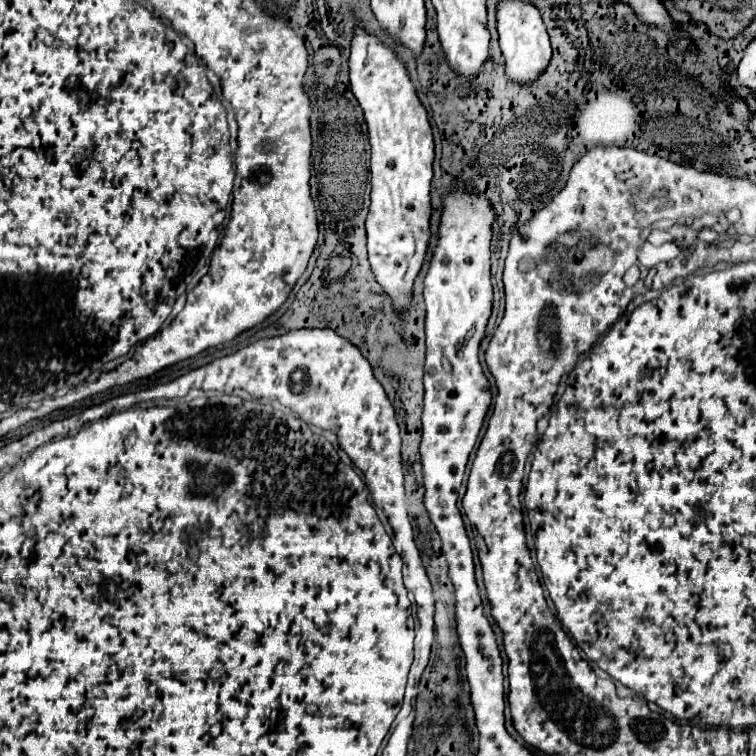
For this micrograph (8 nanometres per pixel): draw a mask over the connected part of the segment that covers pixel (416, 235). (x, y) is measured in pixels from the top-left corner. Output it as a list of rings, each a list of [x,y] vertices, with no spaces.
[[[361,26],[353,28],[351,38],[351,56],[349,56],[349,82],[351,92],[363,108],[365,122],[369,126],[371,142],[371,206],[367,214],[367,248],[369,262],[375,272],[377,282],[393,298],[397,312],[405,310],[411,302],[411,288],[421,264],[425,260],[425,250],[429,242],[429,218],[431,218],[431,200],[429,186],[433,178],[433,134],[427,118],[427,110],[419,102],[415,88],[409,80],[407,66],[397,58],[397,54],[387,48],[377,36],[367,34]]]

